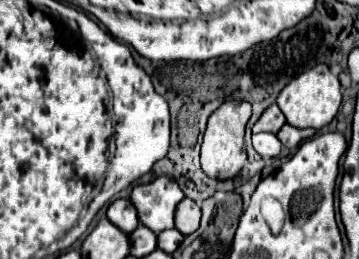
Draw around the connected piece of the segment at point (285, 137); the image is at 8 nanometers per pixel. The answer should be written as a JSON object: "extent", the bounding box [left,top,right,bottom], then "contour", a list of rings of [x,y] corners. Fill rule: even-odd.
{"extent":[278,125,314,153],"contour":[[[284,125],[280,131],[278,131],[278,139],[282,141],[282,145],[286,147],[286,149],[290,149],[292,153],[300,147],[300,143],[302,141],[306,141],[306,139],[310,139],[310,137],[314,137],[314,129],[298,129],[298,127],[292,127],[292,125]]]}

